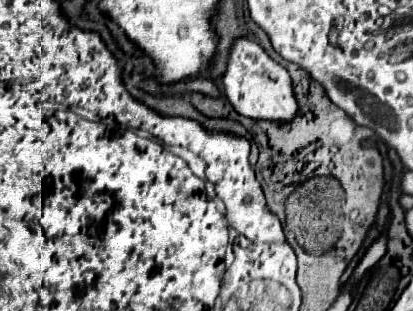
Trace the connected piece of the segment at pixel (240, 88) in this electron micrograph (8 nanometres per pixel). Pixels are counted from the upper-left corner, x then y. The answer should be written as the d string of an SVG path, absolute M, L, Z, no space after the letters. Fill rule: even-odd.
M241 36L233 40L227 56L227 70L223 74L221 84L227 100L241 116L255 120L287 122L293 120L293 116L297 114L297 102L291 90L291 78L287 70L281 64L273 62L253 38Z

